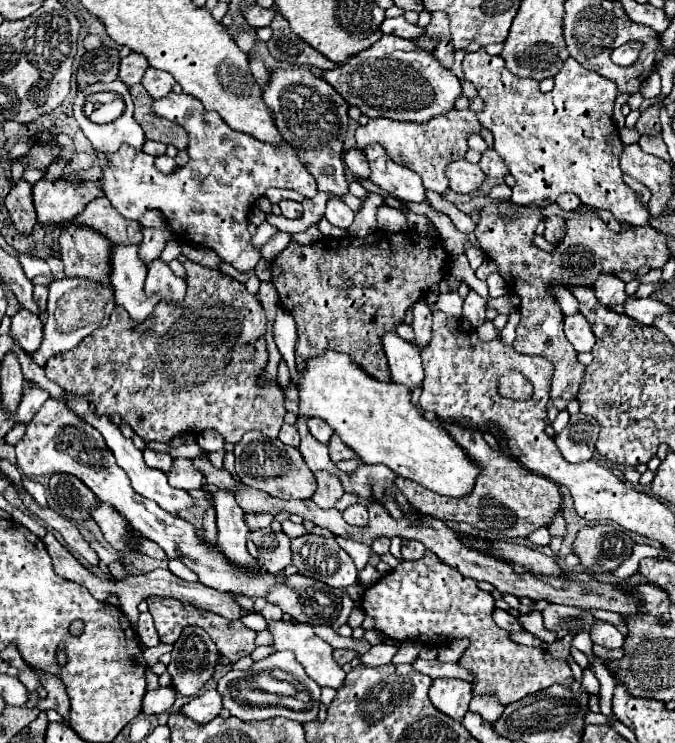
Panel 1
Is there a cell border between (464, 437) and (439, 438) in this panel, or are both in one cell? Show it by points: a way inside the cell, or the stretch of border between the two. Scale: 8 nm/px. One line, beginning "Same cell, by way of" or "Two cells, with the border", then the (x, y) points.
Two cells, with the border (397, 477), (413, 480), (424, 488), (444, 496), (461, 498), (472, 491), (480, 469), (466, 456), (464, 450), (452, 440), (450, 434), (436, 421)

